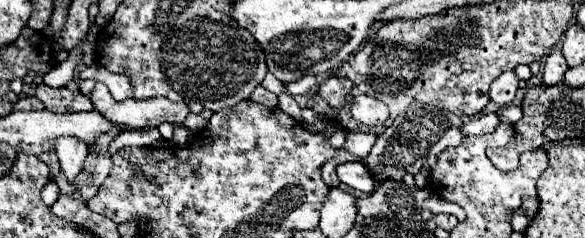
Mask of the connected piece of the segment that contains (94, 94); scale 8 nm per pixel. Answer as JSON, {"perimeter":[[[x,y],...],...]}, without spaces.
{"perimeter":[[[101,82],[95,84],[95,88],[89,94],[89,100],[93,102],[95,110],[101,112],[105,118],[129,124],[129,128],[149,128],[159,126],[163,122],[169,124],[183,124],[183,120],[189,114],[189,106],[185,102],[173,102],[169,98],[149,98],[149,100],[125,100],[115,102]]]}

